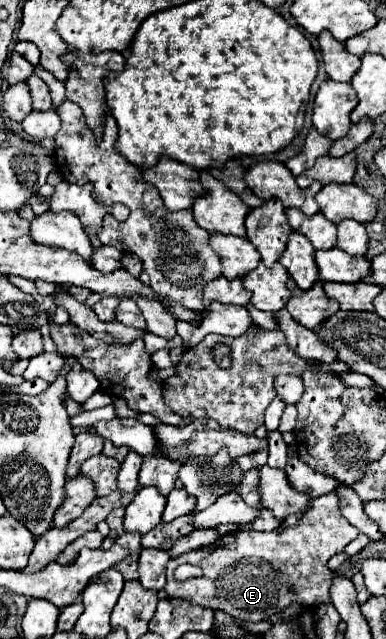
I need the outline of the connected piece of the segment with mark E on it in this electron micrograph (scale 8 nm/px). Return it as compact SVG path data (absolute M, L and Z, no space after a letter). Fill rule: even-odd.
M327 493L313 499L311 509L293 527L279 527L271 533L235 531L217 539L213 545L171 559L167 565L167 595L183 597L215 611L221 609L245 621L265 621L271 615L281 613L293 601L305 605L331 603L331 571L327 561L359 535L359 529L345 521L339 505L339 495ZM183 563L201 567L203 577L177 581L173 571Z

